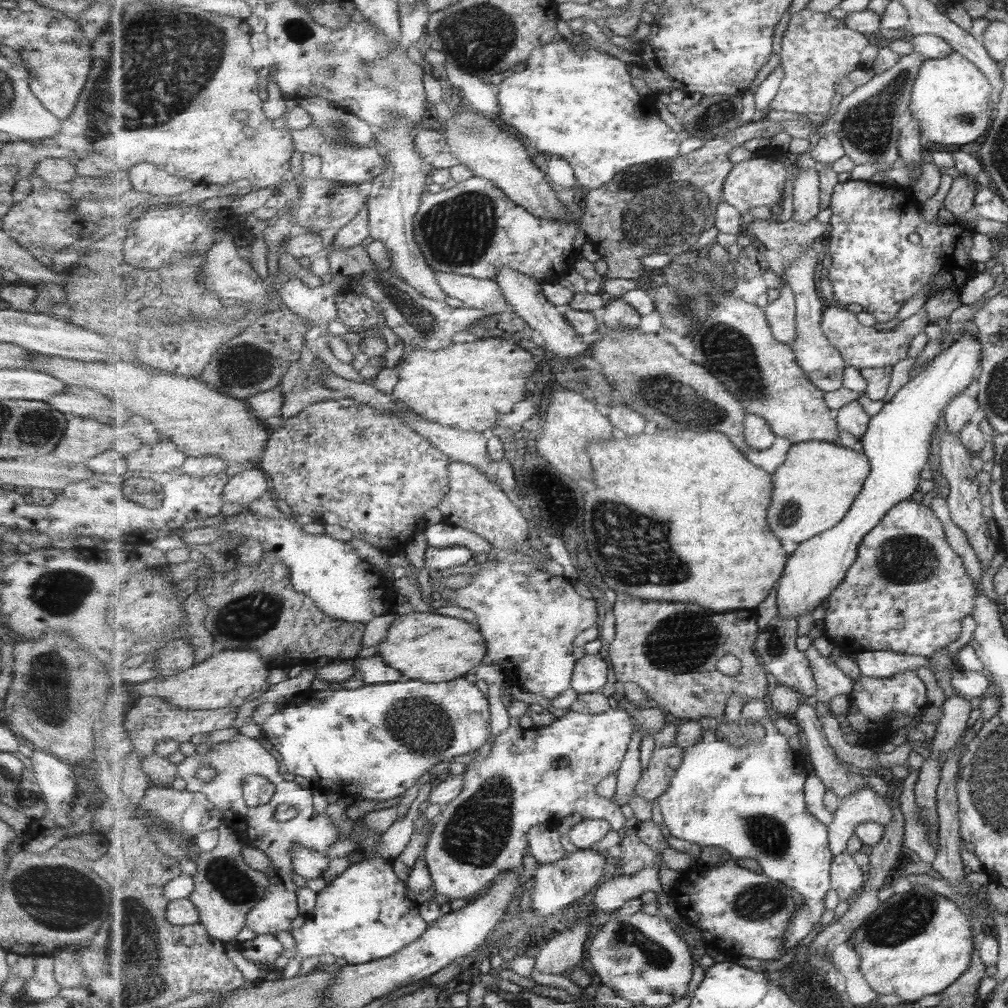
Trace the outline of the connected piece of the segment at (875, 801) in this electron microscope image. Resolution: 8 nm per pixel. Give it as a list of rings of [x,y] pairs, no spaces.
[[[865,783],[855,793],[842,797],[835,819],[828,826],[829,844],[834,856],[847,850],[847,842],[858,824],[871,821],[885,826],[891,822],[891,805],[883,795],[875,792],[872,785]]]

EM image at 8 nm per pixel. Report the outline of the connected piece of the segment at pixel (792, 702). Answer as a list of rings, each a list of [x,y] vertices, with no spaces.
[[[773,682],[768,695],[768,708],[774,715],[792,717],[801,704],[807,704],[814,708],[818,703],[816,695],[803,697],[799,691],[778,682]]]

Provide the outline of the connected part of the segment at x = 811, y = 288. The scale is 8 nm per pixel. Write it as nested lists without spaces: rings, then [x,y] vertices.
[[[813,250],[803,253],[799,259],[785,261],[785,274],[787,282],[793,288],[796,294],[796,322],[797,322],[797,340],[791,348],[794,349],[799,366],[808,374],[809,379],[817,388],[827,392],[839,390],[844,386],[844,372],[847,368],[846,360],[842,352],[829,341],[821,328],[823,312],[827,303],[821,298],[820,291],[817,288],[817,264],[820,264],[819,257],[822,253]]]

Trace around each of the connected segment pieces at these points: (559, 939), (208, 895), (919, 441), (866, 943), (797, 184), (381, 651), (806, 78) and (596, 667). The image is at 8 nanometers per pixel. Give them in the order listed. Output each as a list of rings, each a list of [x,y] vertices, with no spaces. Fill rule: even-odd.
[[[585,920],[563,927],[557,936],[540,946],[536,958],[536,968],[543,974],[562,974],[567,968],[578,966],[585,958],[585,940],[589,932],[589,922]]]
[[[225,823],[218,828],[220,832],[220,843],[215,850],[211,852],[202,852],[195,858],[197,863],[197,875],[194,878],[196,885],[194,894],[190,897],[196,908],[200,911],[200,923],[202,923],[207,931],[210,932],[212,938],[222,941],[223,943],[231,943],[237,938],[237,934],[248,927],[247,914],[258,905],[261,900],[265,899],[267,890],[270,886],[270,877],[259,870],[254,870],[243,860],[241,848],[243,848],[243,840],[241,835],[235,834],[235,830],[226,826]]]
[[[962,332],[953,344],[942,350],[931,360],[931,364],[919,372],[883,405],[882,410],[872,417],[868,432],[862,437],[863,452],[869,456],[872,471],[859,498],[853,502],[851,511],[831,530],[803,542],[789,557],[785,572],[777,587],[777,608],[779,617],[812,614],[815,606],[828,600],[833,591],[848,576],[849,569],[857,562],[858,551],[864,537],[881,524],[895,505],[911,499],[919,490],[920,472],[929,467],[931,434],[935,430],[941,412],[945,414],[948,405],[963,394],[963,390],[978,378],[982,371],[981,357],[984,347],[978,334]]]
[[[900,886],[895,896],[885,903],[880,903],[878,910],[870,915],[856,931],[855,938],[849,941],[860,953],[860,973],[870,988],[878,996],[896,994],[908,1004],[948,989],[971,967],[972,954],[975,953],[973,939],[976,932],[973,931],[972,920],[965,910],[961,910],[955,902],[941,896],[939,892],[925,891],[923,887]]]
[[[803,169],[794,182],[793,192],[789,195],[790,217],[800,223],[807,223],[821,210],[821,174],[819,170]]]
[[[416,611],[395,615],[386,636],[377,645],[377,654],[389,666],[397,668],[409,679],[421,679],[423,682],[449,682],[464,677],[479,662],[483,664],[489,652],[488,643],[474,622]]]
[[[804,8],[793,14],[780,42],[784,78],[770,108],[799,115],[832,112],[840,97],[837,85],[841,77],[863,66],[861,54],[872,42],[871,36],[853,30],[846,25],[845,19],[835,19],[829,13]]]
[[[584,654],[574,669],[572,688],[577,694],[599,693],[607,684],[609,664],[600,655]]]

